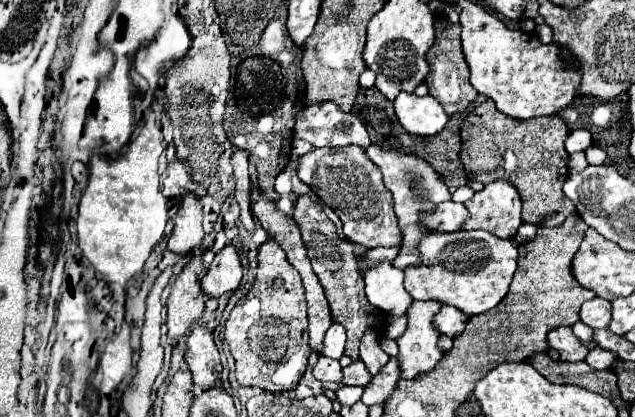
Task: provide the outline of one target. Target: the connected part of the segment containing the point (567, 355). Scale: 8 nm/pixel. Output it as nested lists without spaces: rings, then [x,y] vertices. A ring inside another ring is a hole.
[[[558,328],[548,334],[548,346],[560,352],[560,360],[564,362],[578,362],[584,360],[588,354],[588,348],[584,342],[572,332],[572,328]]]

